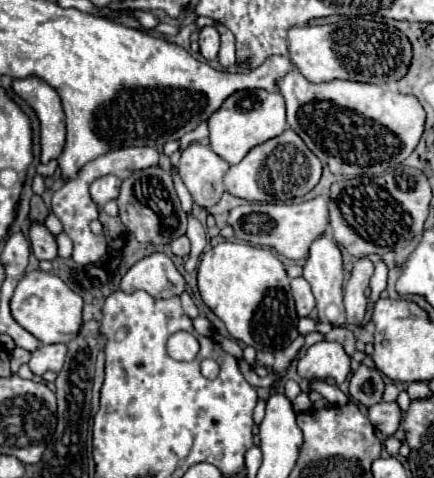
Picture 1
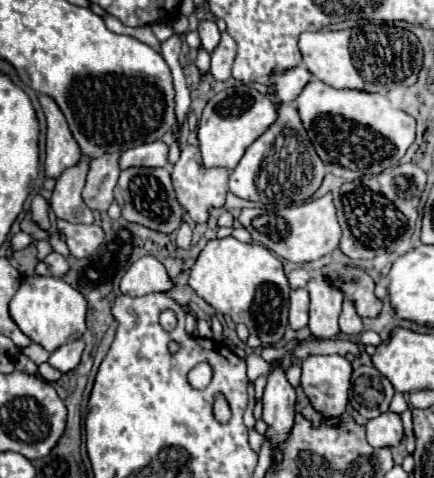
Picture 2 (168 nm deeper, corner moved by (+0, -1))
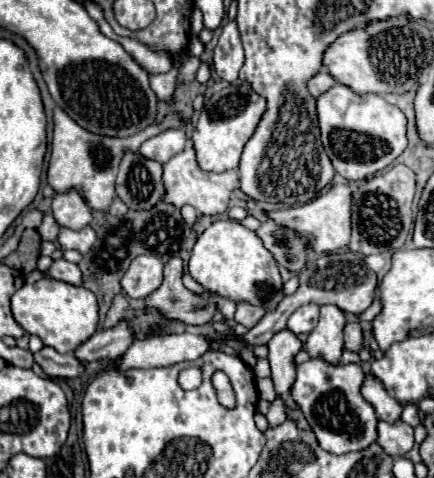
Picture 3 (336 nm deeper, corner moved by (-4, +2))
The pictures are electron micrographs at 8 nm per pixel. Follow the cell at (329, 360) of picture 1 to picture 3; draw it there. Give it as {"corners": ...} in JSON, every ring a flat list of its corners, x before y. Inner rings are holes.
{"corners":[[310,358,308,362,296,366,296,380,290,388,290,394,316,434,320,448,326,452,348,454,364,450,376,442,378,416,372,404,362,398,362,384,364,372,358,364,332,366,320,358]]}

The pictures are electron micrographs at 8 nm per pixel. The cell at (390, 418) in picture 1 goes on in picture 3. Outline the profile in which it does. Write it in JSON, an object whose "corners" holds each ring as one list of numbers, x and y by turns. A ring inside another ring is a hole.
{"corners":[[398,420,394,424,378,422,378,444,388,452,392,458,404,456,414,446,414,430,406,422]]}

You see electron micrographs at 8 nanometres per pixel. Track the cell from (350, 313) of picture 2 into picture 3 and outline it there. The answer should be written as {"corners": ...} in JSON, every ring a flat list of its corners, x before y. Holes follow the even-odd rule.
{"corners":[[348,322,344,328,344,346,350,352,360,352,362,350,362,330,358,322]]}

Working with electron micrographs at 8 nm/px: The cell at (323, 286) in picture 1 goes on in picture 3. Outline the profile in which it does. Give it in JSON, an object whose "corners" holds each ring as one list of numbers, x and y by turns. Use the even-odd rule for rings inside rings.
{"corners":[[322,306,320,320,316,328,310,332,306,350,310,358,322,358,328,364,340,364,344,352,342,330,346,324,346,316,338,306]]}

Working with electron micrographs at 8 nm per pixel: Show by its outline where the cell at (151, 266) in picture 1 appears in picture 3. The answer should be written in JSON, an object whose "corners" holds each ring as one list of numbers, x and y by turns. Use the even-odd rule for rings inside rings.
{"corners":[[136,256,122,278,122,290,130,298,146,298,162,284,162,262,152,256]]}

